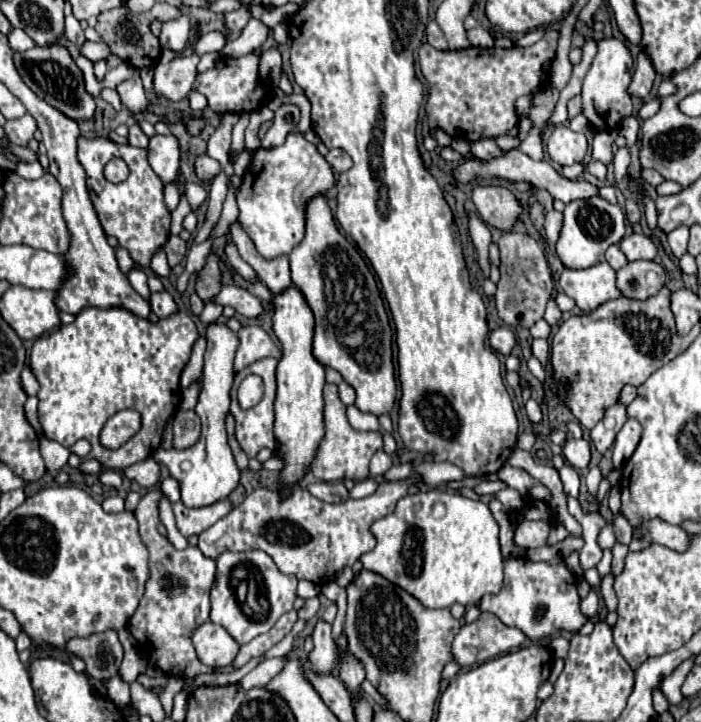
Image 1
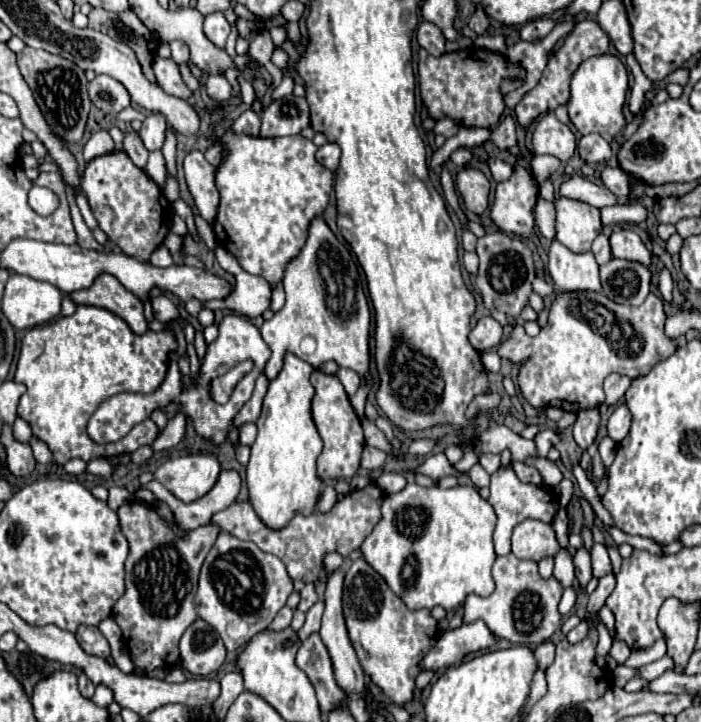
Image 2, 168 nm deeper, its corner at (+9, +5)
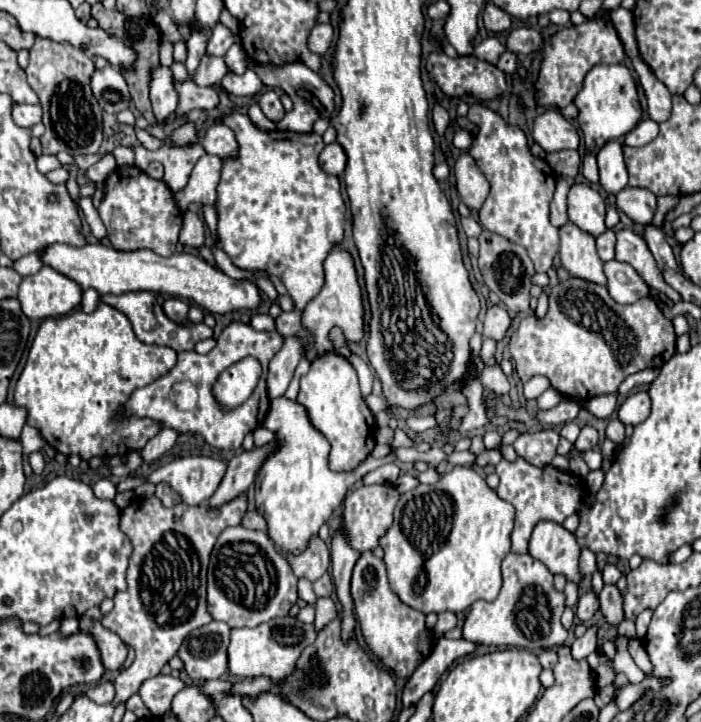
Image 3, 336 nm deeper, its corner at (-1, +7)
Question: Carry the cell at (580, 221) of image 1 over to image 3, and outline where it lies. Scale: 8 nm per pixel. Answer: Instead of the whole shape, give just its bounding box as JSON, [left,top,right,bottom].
[568,184,606,236]

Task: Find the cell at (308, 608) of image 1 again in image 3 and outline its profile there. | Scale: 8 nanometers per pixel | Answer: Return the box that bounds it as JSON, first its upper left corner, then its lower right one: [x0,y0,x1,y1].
[314,572,334,596]

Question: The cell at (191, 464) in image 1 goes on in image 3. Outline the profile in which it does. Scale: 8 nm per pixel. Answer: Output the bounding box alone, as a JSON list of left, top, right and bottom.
[146,456,224,506]

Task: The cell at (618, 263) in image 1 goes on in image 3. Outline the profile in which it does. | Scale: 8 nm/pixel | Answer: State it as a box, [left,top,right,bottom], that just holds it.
[596,230,616,262]

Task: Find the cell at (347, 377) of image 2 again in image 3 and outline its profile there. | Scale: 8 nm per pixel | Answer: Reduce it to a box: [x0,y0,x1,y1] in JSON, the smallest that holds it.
[350,354,374,396]

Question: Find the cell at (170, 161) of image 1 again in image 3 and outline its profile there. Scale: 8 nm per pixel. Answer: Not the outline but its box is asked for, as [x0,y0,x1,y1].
[150,66,178,120]

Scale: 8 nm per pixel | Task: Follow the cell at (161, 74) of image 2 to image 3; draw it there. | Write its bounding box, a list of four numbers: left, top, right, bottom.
[176,80,220,116]

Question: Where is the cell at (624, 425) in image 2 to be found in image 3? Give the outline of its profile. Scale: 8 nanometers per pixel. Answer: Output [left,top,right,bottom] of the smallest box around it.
[618,390,650,426]

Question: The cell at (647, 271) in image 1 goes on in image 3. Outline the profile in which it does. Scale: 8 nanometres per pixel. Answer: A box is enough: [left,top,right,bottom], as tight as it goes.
[604,262,650,304]

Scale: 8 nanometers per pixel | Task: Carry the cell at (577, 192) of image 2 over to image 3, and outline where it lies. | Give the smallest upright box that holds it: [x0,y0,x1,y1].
[616,188,656,224]

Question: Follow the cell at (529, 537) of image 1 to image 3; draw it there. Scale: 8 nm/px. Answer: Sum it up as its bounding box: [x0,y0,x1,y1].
[530,522,582,584]

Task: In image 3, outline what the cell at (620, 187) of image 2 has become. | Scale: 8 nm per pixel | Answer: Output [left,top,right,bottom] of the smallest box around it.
[598,142,628,194]

